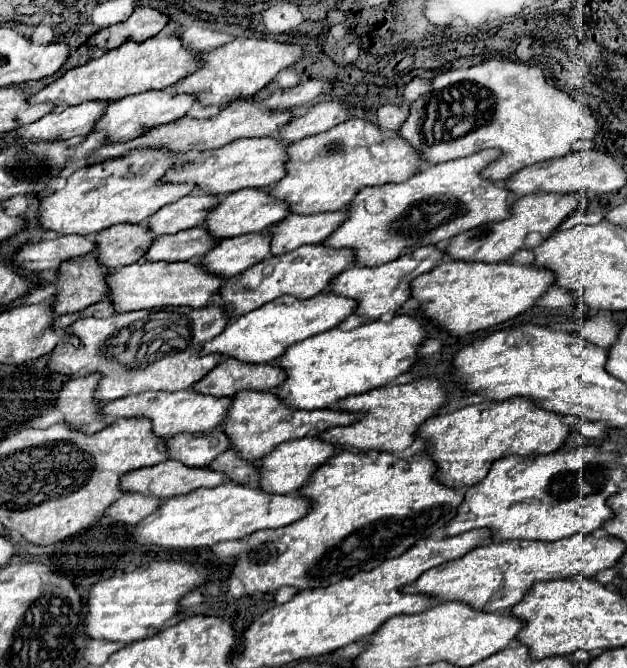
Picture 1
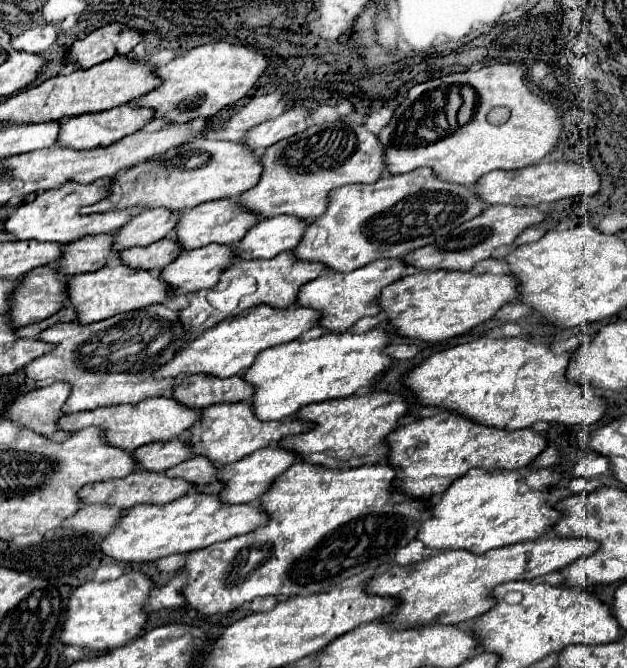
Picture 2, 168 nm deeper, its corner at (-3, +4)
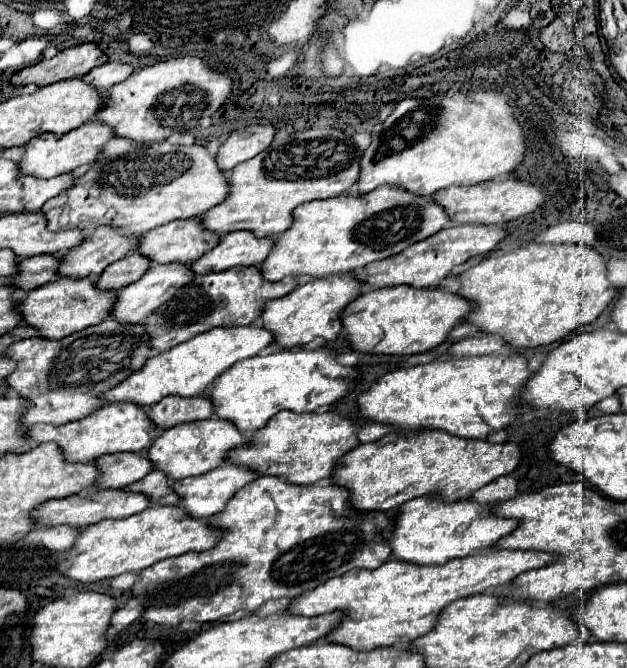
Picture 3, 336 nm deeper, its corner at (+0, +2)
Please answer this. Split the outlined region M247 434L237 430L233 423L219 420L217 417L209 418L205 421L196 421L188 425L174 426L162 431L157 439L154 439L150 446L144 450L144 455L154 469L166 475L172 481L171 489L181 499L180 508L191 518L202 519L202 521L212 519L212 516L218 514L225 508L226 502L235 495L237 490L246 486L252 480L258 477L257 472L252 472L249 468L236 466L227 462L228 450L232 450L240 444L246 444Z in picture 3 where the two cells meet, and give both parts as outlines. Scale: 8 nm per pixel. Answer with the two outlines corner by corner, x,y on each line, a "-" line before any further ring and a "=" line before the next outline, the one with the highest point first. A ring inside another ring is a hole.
213,417
162,431
143,453
149,458
154,469
165,474
170,481
176,481
214,470
227,462
228,450
232,450
240,444
246,444
247,441
247,434
237,430
233,423
=
223,463
214,470
205,471
205,474
190,476
181,480
172,481
171,489
181,499
180,508
191,518
202,519
202,521
212,519
225,508
226,502
235,495
237,490
246,486
258,477
257,472
252,472
249,468
236,466
236,464

